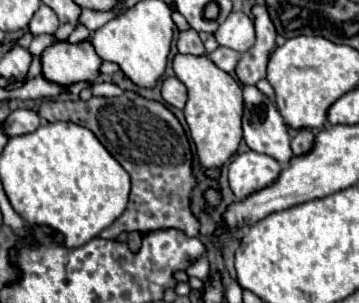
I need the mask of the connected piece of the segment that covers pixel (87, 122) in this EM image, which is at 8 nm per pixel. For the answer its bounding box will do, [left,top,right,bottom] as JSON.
[39,91,199,239]

